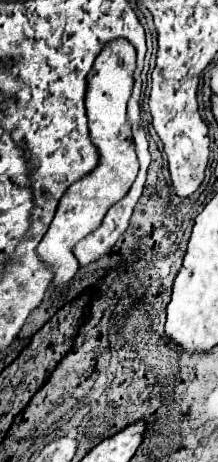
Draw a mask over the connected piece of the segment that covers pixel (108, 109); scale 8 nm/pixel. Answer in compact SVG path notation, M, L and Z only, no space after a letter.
M124 38L112 40L104 50L98 54L90 74L88 74L88 92L86 92L86 110L88 110L88 132L90 140L98 150L98 164L96 170L88 172L84 178L74 182L66 194L62 196L56 216L44 234L42 242L38 244L38 254L48 266L54 270L52 288L58 284L66 284L78 270L78 262L72 254L76 242L96 230L106 216L108 208L124 198L138 174L138 158L134 152L132 128L126 118L126 102L132 94L134 86L134 62L136 50Z

